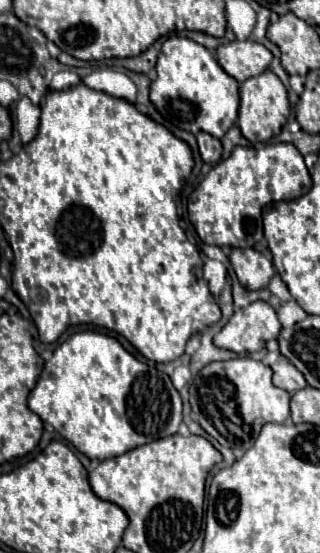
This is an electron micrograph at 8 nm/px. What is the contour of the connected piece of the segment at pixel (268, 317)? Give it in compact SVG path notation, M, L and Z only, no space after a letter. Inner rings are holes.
M256 300L234 312L228 324L214 336L214 344L236 354L250 354L262 350L268 340L278 338L280 328L276 310L268 302Z

